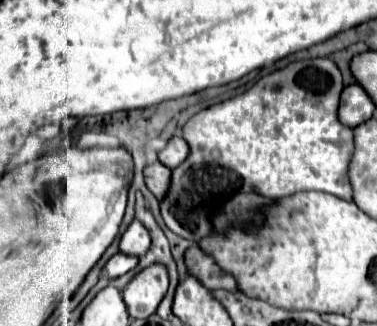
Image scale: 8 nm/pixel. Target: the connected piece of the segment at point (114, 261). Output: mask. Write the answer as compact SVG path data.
M116 253L108 263L106 263L106 273L110 275L110 277L120 277L120 275L124 275L124 273L128 273L128 271L132 271L136 265L138 265L138 257L132 257L132 255L128 255L128 253Z

